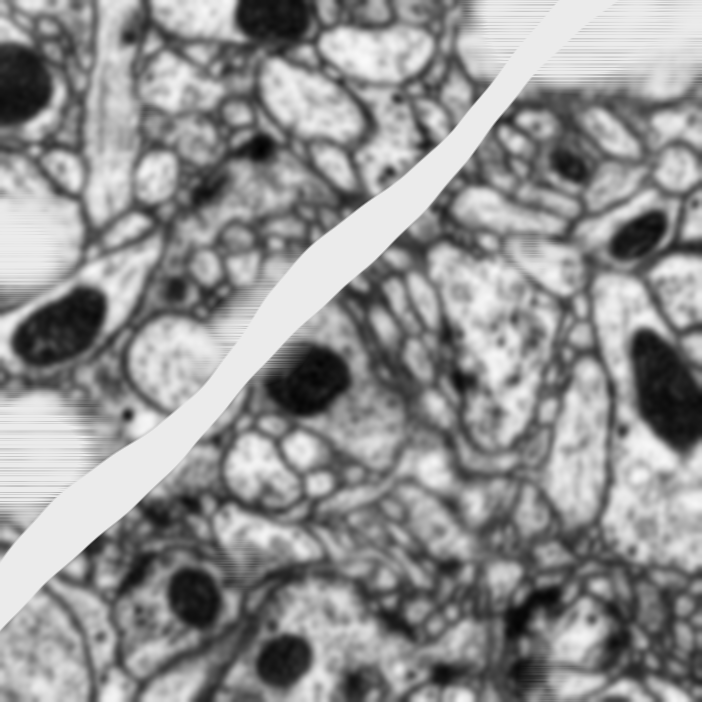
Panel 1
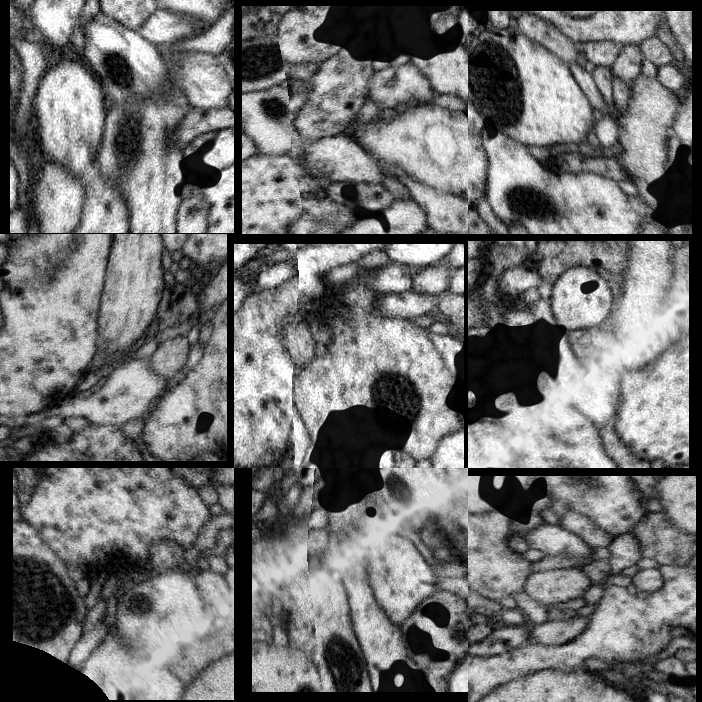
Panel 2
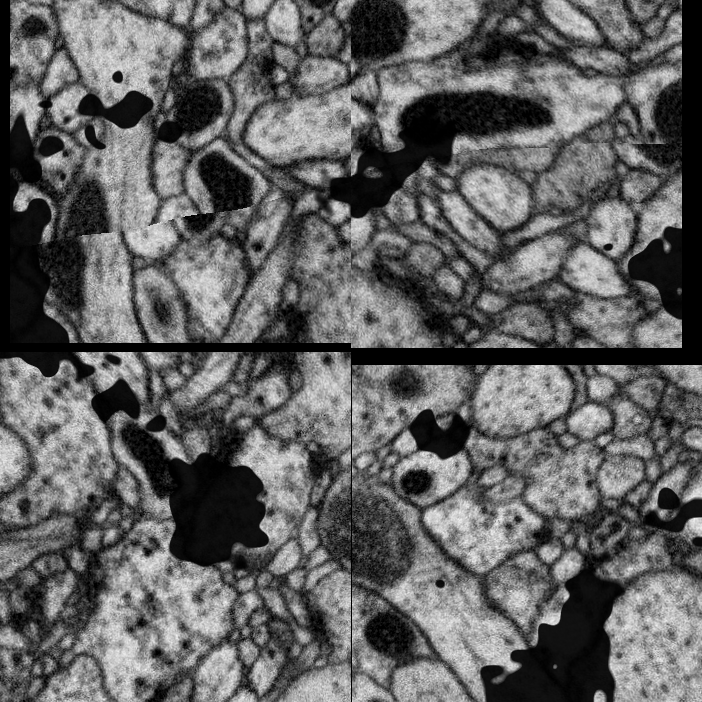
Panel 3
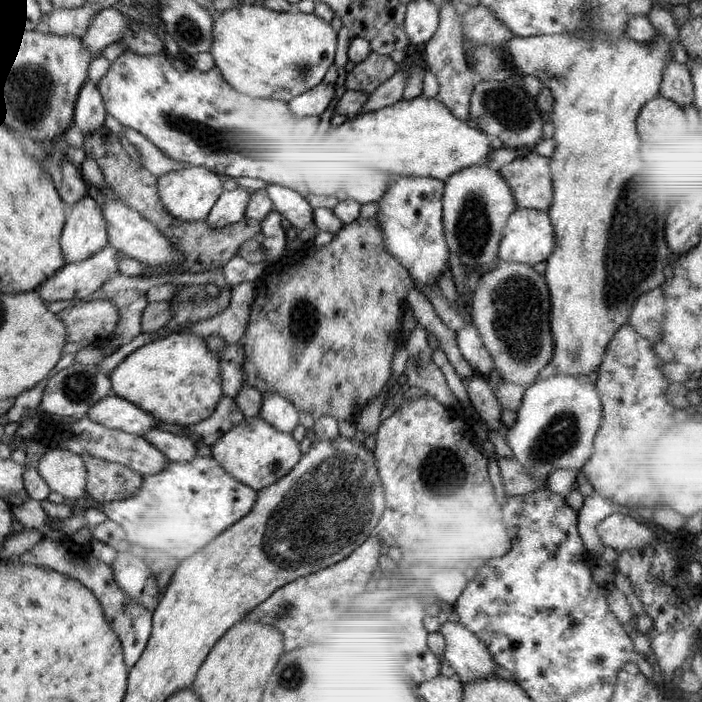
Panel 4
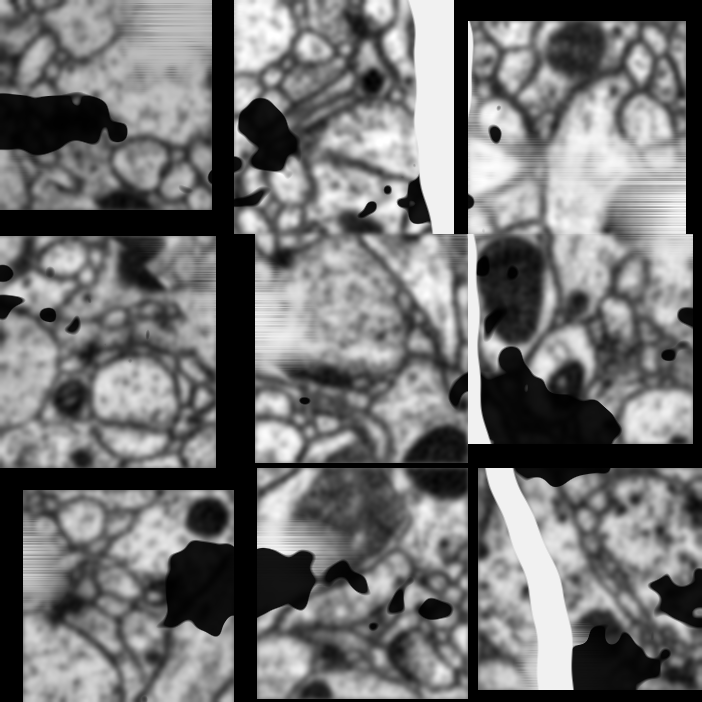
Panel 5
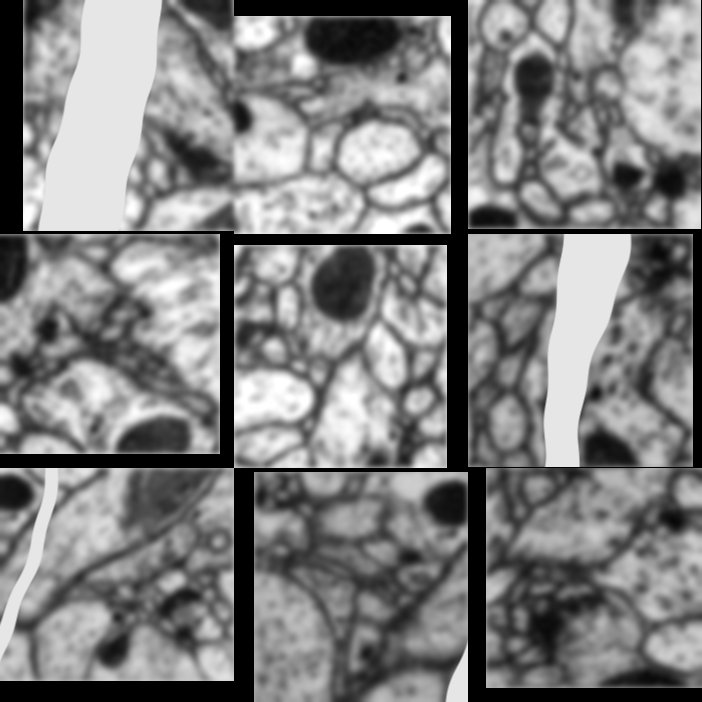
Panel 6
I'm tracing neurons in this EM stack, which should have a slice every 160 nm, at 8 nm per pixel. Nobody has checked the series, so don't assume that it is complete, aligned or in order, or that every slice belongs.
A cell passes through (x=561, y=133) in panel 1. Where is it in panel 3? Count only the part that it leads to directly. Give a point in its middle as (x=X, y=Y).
(x=218, y=50)

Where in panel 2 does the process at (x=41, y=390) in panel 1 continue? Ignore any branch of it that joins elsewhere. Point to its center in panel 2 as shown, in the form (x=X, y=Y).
(x=548, y=538)

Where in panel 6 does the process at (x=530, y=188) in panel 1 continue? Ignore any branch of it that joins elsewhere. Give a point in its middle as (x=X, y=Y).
(x=502, y=24)

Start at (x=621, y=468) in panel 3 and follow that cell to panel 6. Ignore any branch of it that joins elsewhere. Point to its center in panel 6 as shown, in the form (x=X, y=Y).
(x=323, y=478)

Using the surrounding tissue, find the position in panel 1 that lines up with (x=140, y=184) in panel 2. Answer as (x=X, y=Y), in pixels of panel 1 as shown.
(x=613, y=306)

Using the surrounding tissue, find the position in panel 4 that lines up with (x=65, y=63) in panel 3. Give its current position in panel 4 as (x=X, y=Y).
(x=673, y=85)

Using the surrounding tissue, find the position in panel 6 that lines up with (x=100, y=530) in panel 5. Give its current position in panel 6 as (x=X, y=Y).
(x=334, y=488)

